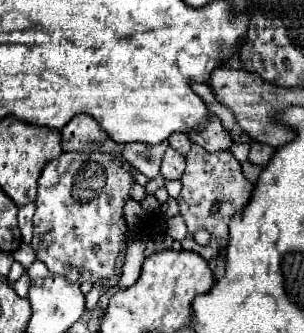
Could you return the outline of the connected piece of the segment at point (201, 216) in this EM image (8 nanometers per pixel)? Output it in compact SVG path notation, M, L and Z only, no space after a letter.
M192 144L186 160L188 160L188 166L186 166L186 174L182 176L184 188L182 188L180 198L178 198L180 214L182 214L190 234L204 228L210 234L210 242L208 242L208 246L200 246L200 244L196 244L196 240L184 240L182 248L198 252L208 264L212 264L216 280L220 280L224 276L224 258L226 258L226 246L228 246L228 224L230 224L230 220L236 212L240 212L248 206L248 202L252 198L254 184L244 178L242 164L230 152L210 154L206 150L202 150L202 146Z

